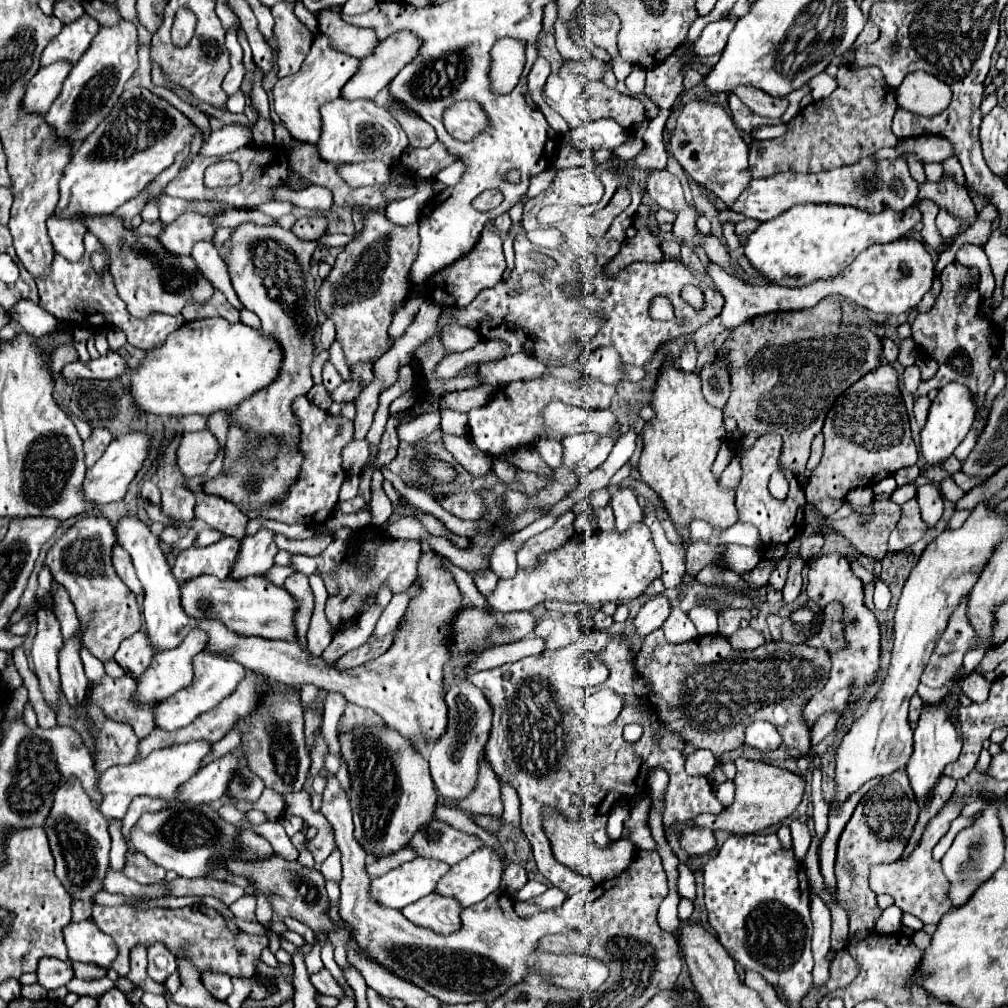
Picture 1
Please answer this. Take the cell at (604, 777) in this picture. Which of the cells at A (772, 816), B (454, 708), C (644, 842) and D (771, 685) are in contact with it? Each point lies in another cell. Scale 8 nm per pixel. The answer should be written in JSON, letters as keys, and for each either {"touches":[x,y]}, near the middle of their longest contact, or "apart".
{"A":{"touches":[707,812]},"B":{"touches":[490,706]},"C":{"touches":[637,795]},"D":{"touches":[646,682]}}

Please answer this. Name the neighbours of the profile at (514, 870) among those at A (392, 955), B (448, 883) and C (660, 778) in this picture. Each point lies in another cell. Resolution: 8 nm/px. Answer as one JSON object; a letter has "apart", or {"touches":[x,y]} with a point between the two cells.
{"A":{"touches":[504,893]},"B":{"touches":[502,875]},"C":"apart"}

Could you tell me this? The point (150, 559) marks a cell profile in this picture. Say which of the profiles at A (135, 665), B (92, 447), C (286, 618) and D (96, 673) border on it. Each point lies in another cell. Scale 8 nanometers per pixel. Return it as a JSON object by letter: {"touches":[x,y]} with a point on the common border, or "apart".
{"A":{"touches":[148,641]},"B":"apart","C":{"touches":[183,606]},"D":"apart"}

